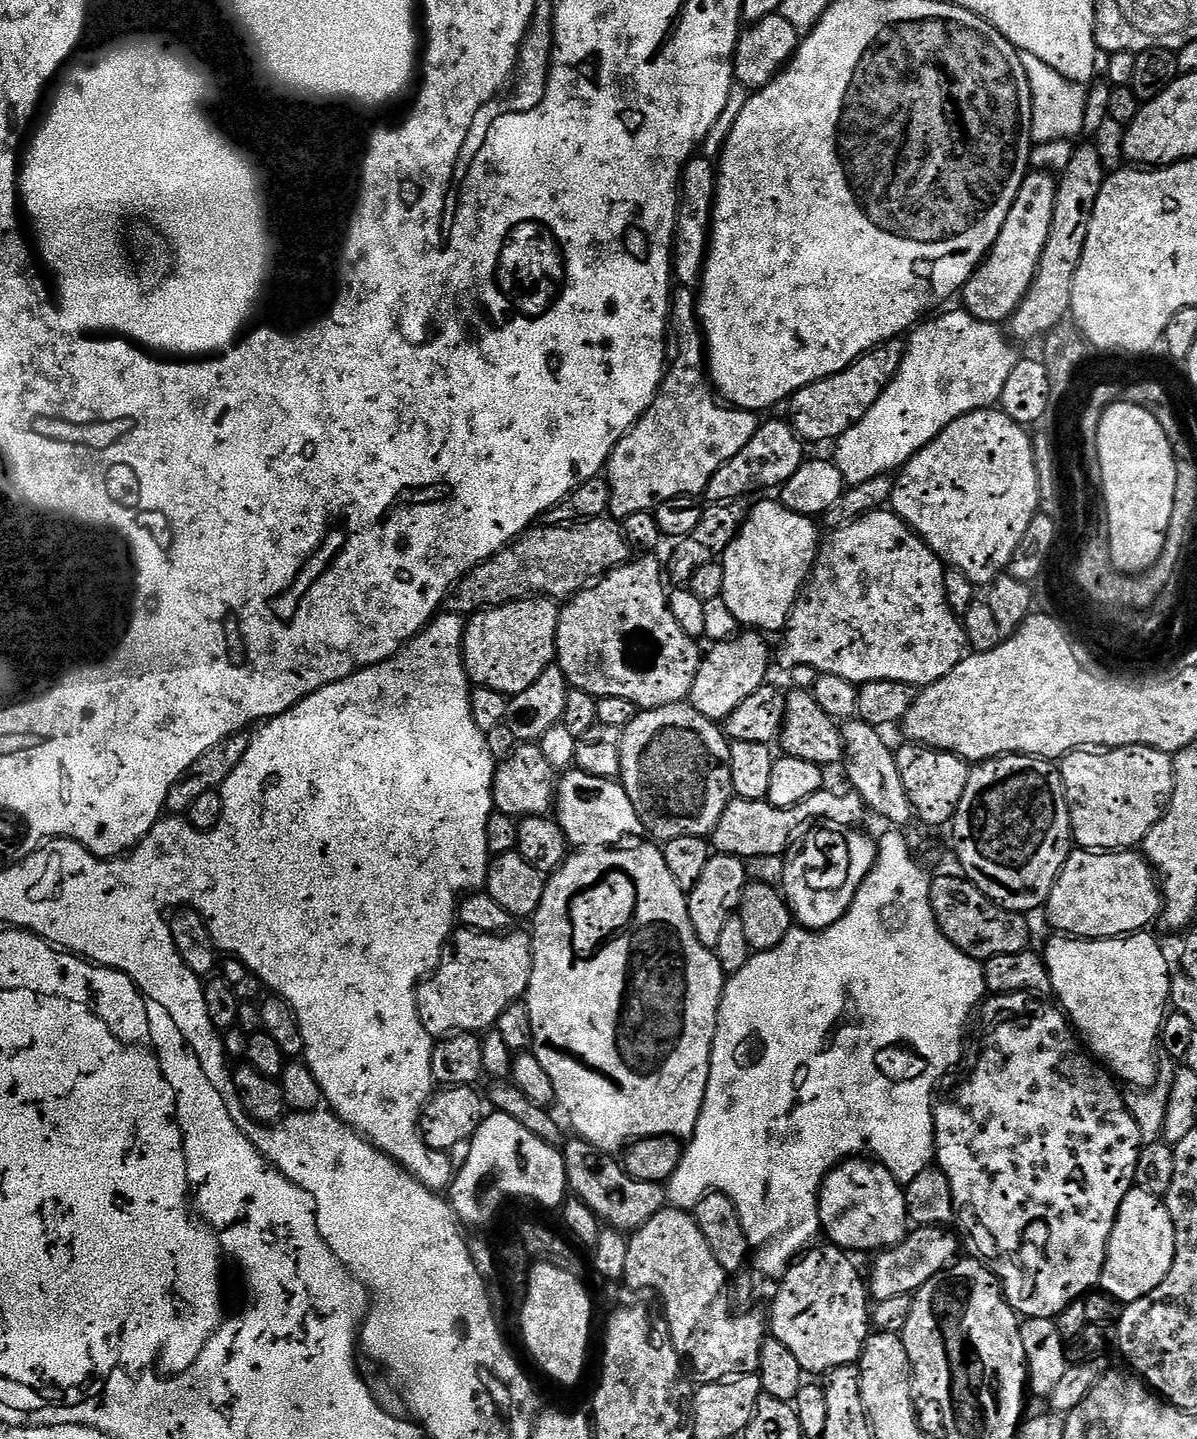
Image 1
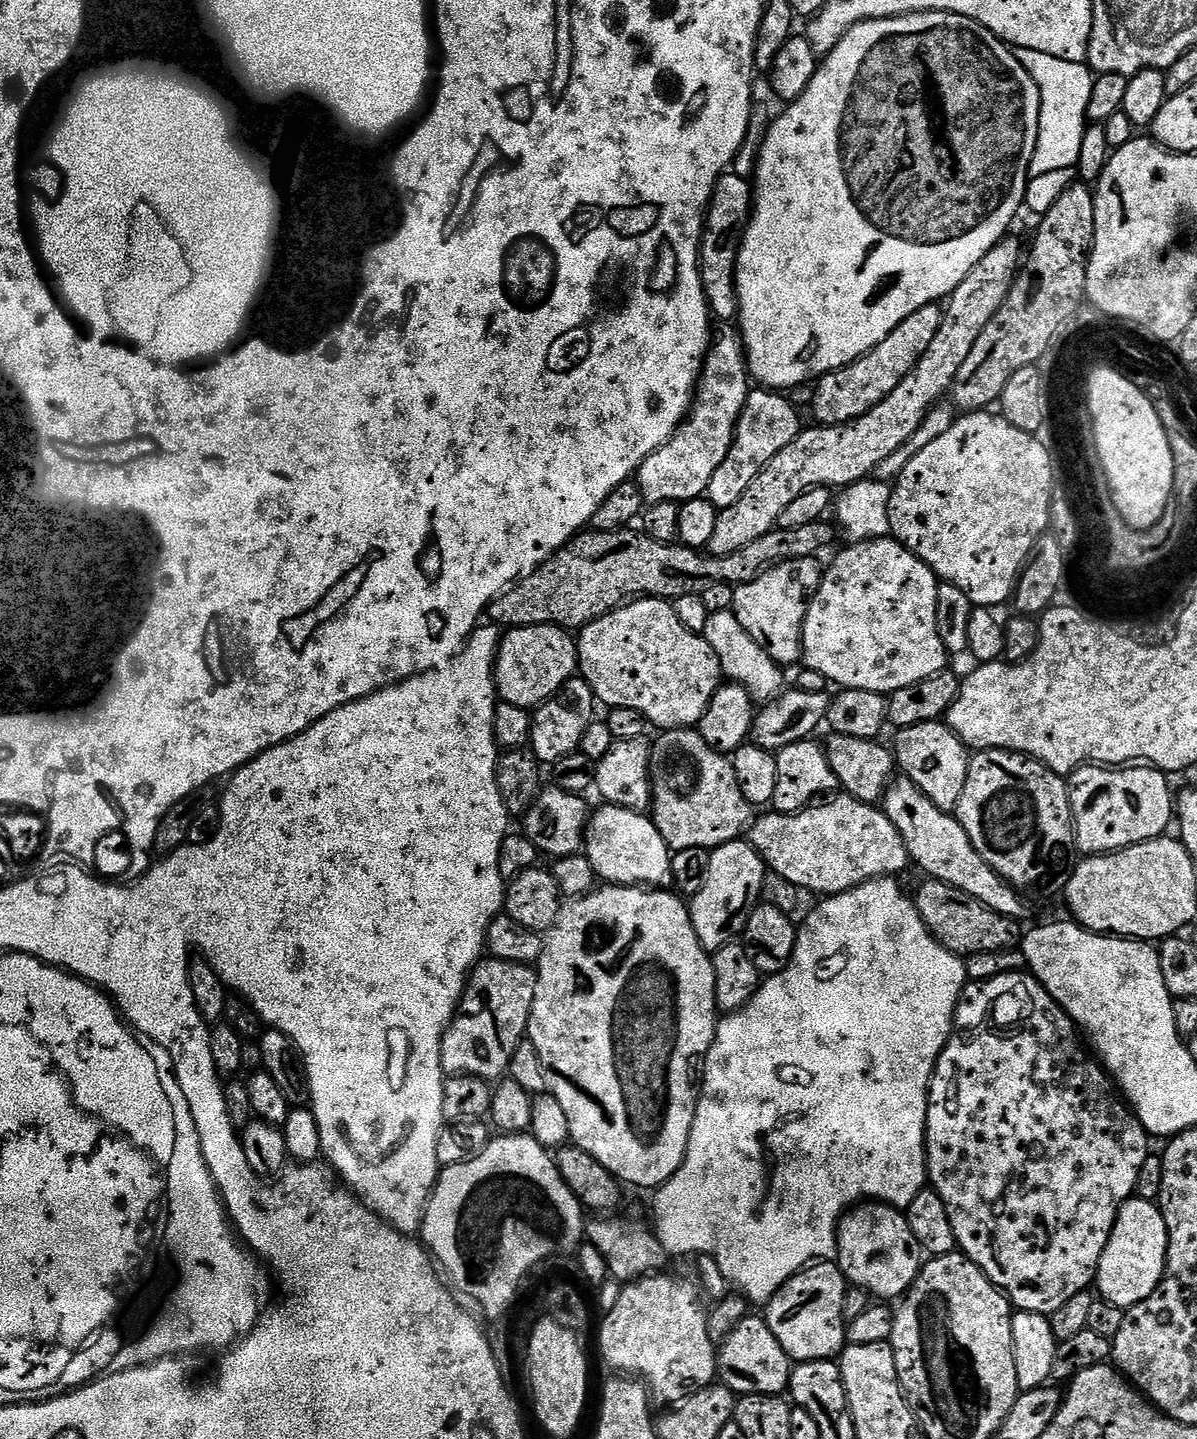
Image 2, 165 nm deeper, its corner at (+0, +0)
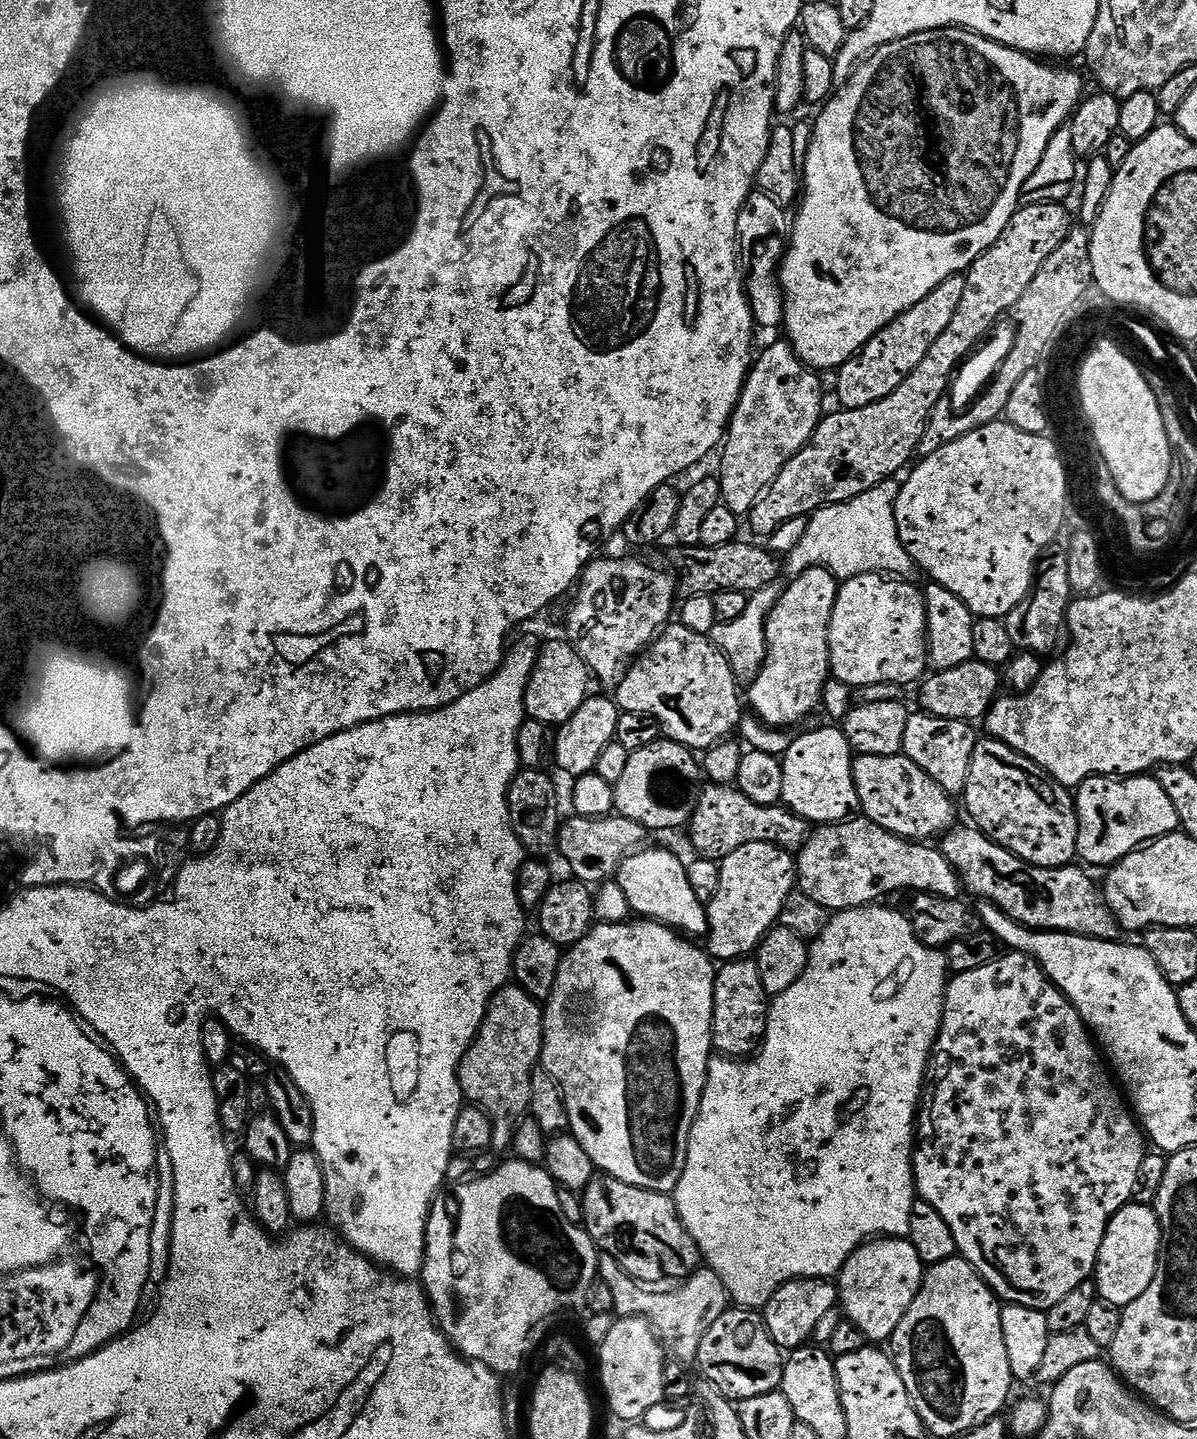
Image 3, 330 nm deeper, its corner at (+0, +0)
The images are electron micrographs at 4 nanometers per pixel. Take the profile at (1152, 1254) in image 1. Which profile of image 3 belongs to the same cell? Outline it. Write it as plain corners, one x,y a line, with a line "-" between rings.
1129,1202
1118,1209
1108,1224
1098,1250
1098,1262
1094,1279
1099,1299
1110,1302
1123,1310
1146,1286
1154,1282
1154,1274
1160,1257
1160,1223
1155,1207
1144,1202

